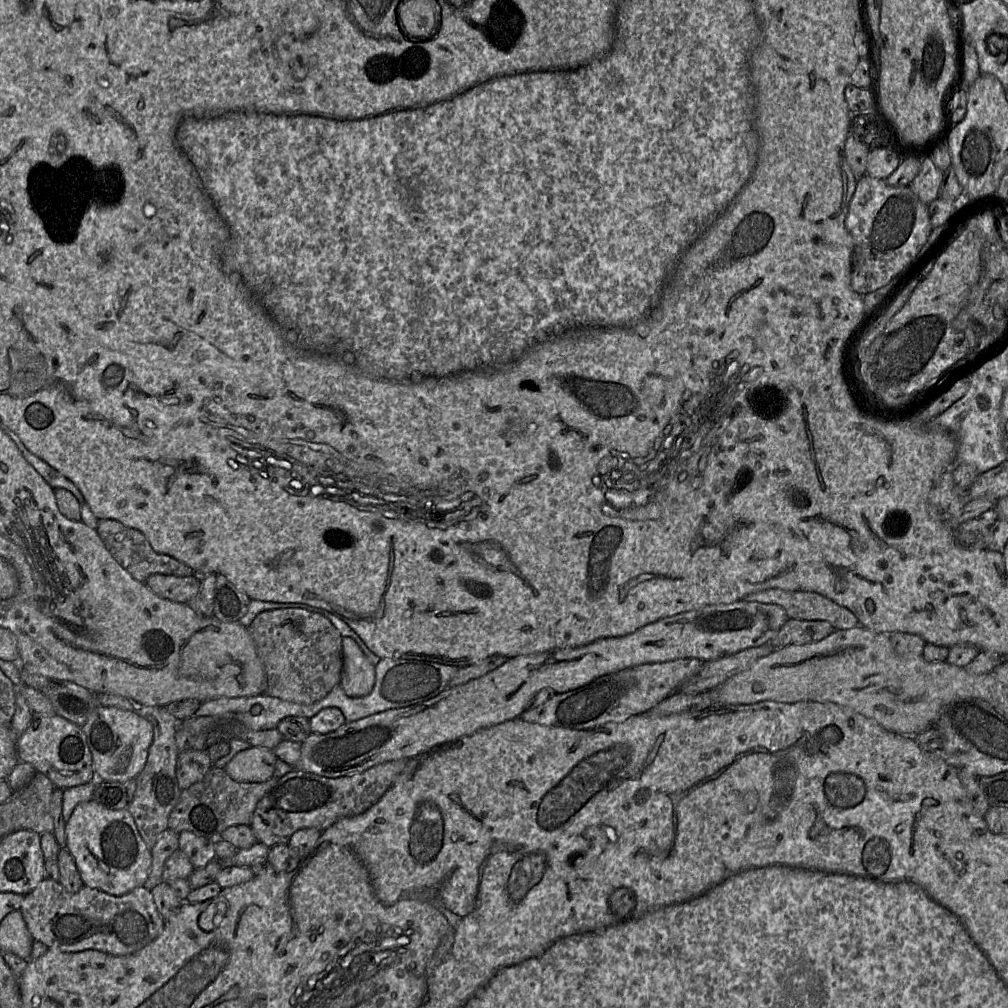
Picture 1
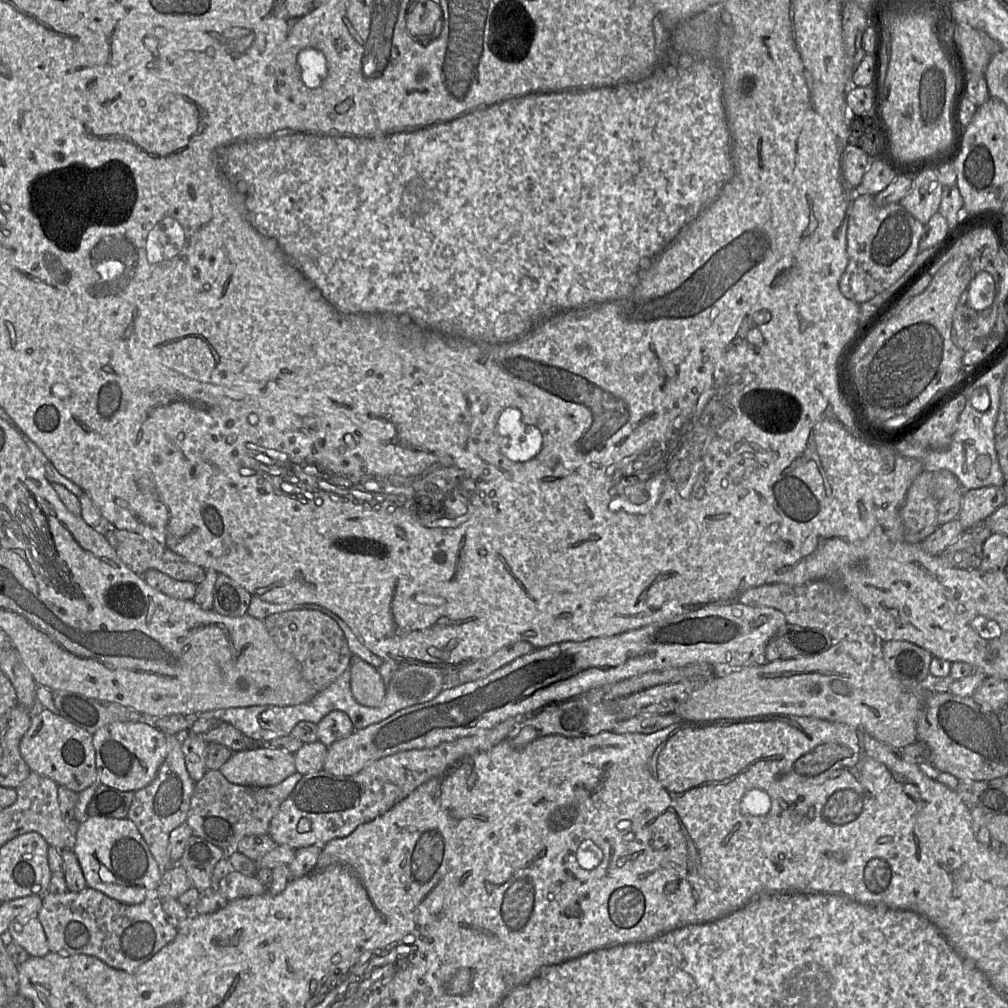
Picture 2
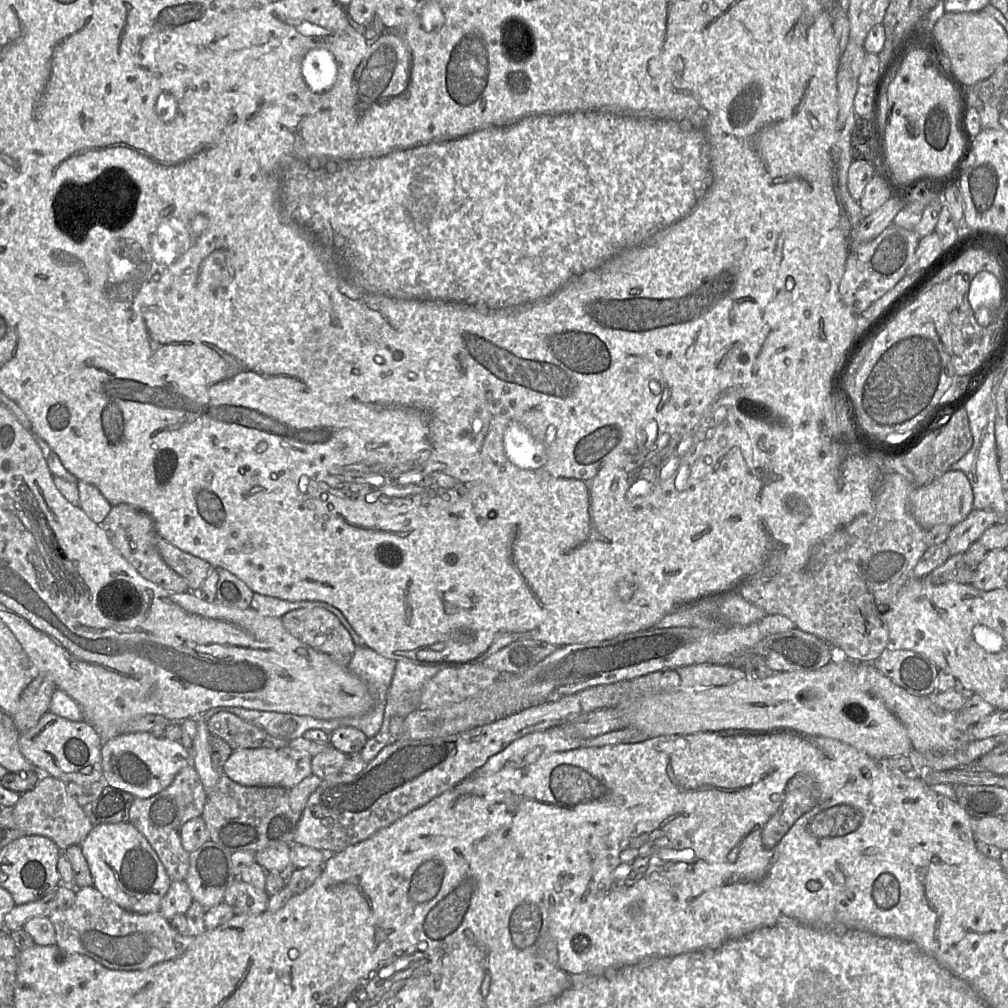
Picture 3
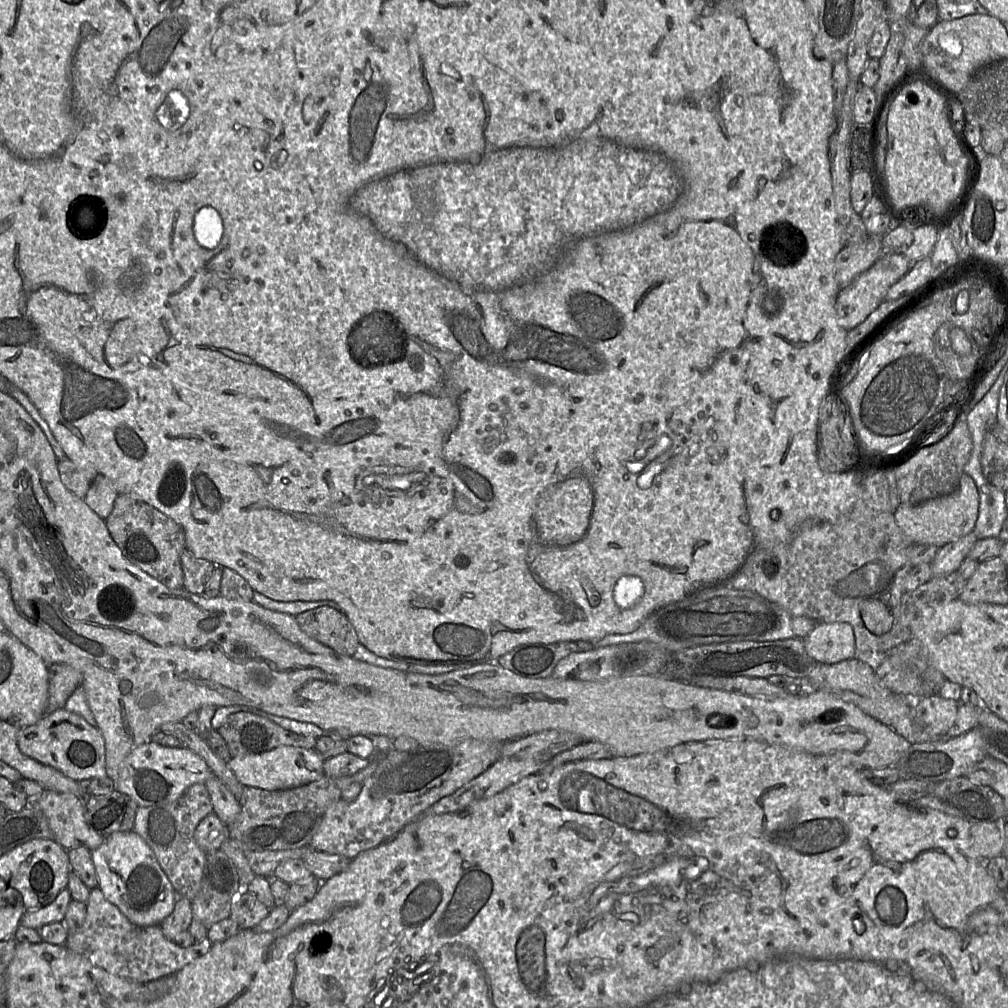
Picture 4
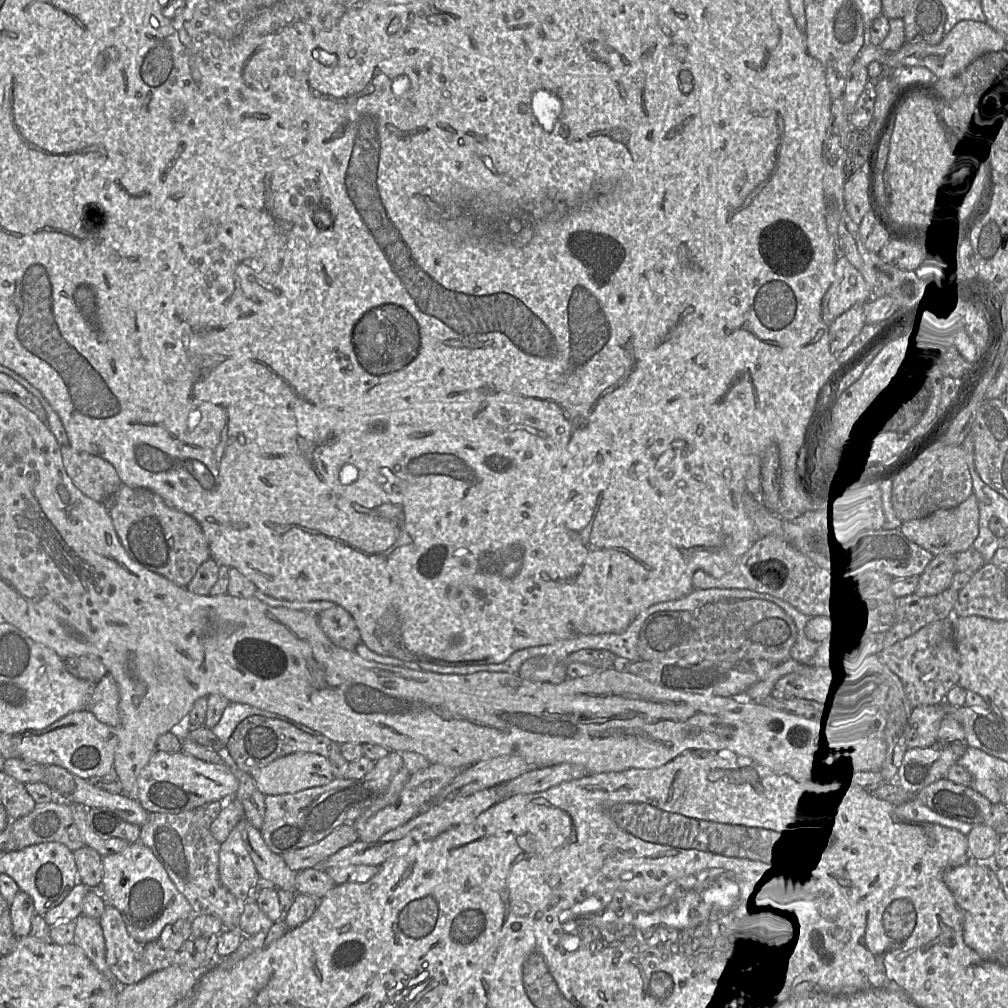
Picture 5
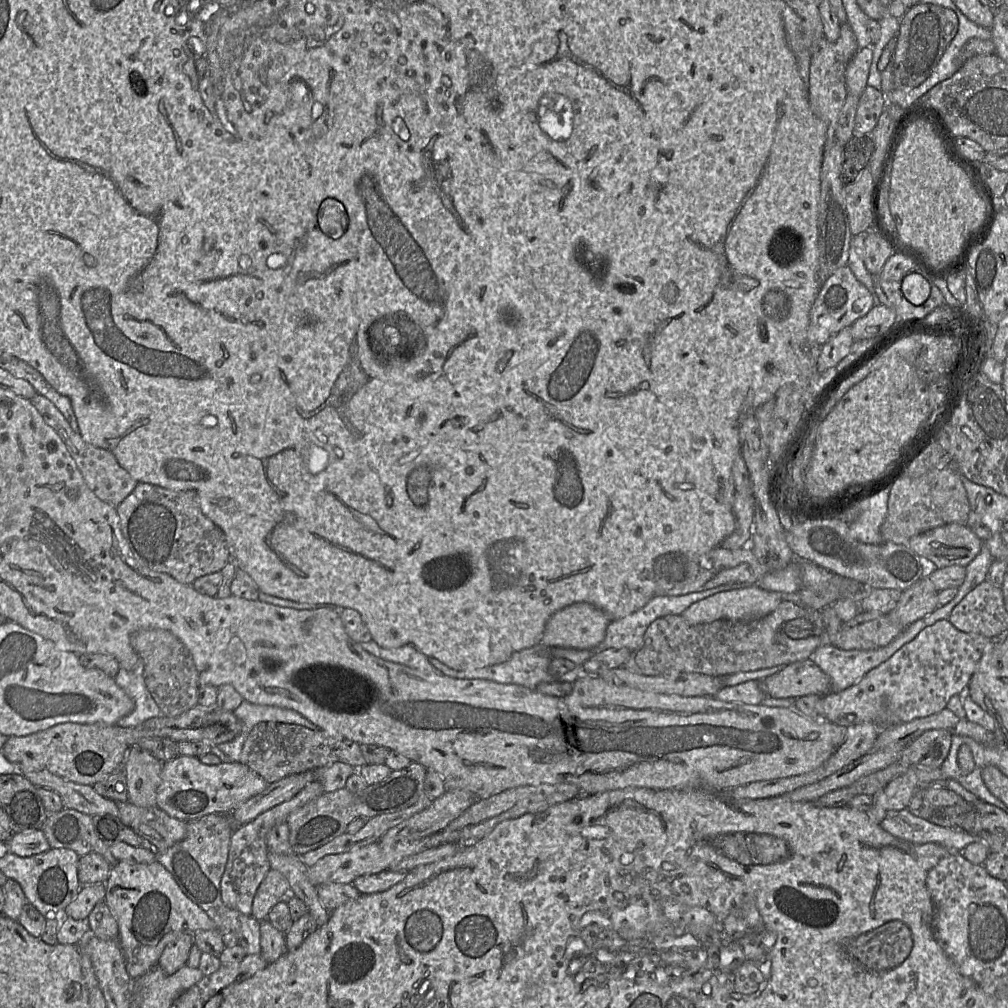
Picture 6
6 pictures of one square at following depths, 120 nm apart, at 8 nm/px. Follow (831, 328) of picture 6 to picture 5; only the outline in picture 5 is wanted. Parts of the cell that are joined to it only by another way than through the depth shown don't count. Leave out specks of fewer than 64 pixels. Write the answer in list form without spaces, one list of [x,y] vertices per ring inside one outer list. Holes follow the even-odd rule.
[[[839,255],[833,282],[822,298],[821,310],[824,321],[830,325],[855,304],[864,304],[871,298],[869,285],[863,275],[844,255]]]

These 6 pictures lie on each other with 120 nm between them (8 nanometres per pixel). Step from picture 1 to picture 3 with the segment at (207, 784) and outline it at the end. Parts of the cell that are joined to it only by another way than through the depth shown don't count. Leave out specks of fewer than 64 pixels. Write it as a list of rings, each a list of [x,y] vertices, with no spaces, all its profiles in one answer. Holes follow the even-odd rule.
[[[220,770],[220,777],[207,800],[201,817],[210,833],[211,841],[229,852],[258,852],[280,844],[291,846],[299,820],[311,794],[322,779],[312,774],[291,788],[280,786],[241,785]]]

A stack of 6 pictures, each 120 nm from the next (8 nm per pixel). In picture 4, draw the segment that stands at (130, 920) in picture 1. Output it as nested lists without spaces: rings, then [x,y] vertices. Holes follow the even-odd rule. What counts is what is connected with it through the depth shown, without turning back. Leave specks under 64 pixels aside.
[[[97,888],[90,890],[86,902],[83,926],[76,932],[68,931],[65,946],[107,972],[130,981],[146,984],[163,976],[174,975],[187,964],[205,955],[214,943],[207,937],[182,948],[163,934],[161,925],[141,927],[131,923]]]

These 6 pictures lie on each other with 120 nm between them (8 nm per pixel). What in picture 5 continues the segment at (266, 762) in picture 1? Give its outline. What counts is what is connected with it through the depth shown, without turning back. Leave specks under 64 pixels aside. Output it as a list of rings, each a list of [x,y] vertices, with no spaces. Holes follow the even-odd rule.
[[[310,752],[278,758],[251,776],[264,795],[295,793],[326,785],[334,779],[328,758]]]

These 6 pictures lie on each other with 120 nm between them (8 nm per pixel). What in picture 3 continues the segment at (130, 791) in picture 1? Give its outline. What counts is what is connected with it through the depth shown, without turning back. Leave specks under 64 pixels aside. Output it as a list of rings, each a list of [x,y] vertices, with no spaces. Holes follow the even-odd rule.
[[[105,786],[101,794],[83,806],[83,809],[93,825],[128,822],[134,799],[129,792]]]

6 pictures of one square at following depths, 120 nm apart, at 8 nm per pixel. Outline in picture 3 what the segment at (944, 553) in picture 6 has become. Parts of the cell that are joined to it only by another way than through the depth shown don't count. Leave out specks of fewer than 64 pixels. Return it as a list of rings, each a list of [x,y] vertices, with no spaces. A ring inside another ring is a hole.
[[[948,470],[931,483],[915,487],[910,494],[909,508],[914,519],[926,531],[935,525],[946,524],[954,527],[962,522],[973,509],[973,490],[969,479],[960,470]]]

